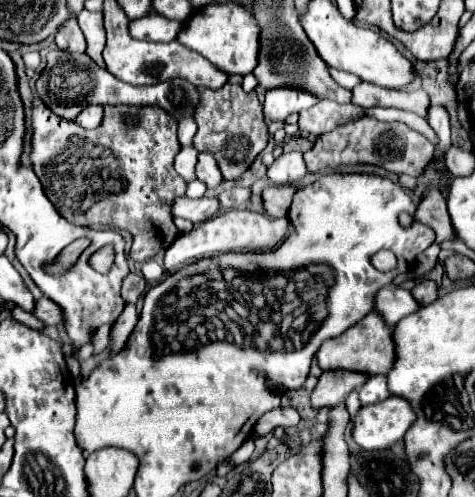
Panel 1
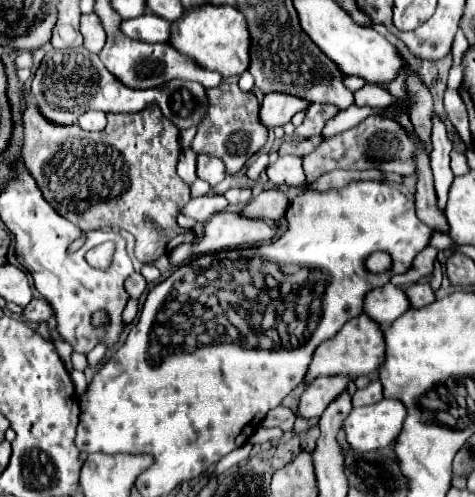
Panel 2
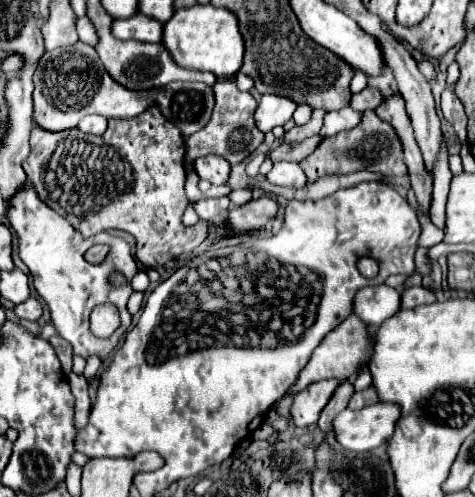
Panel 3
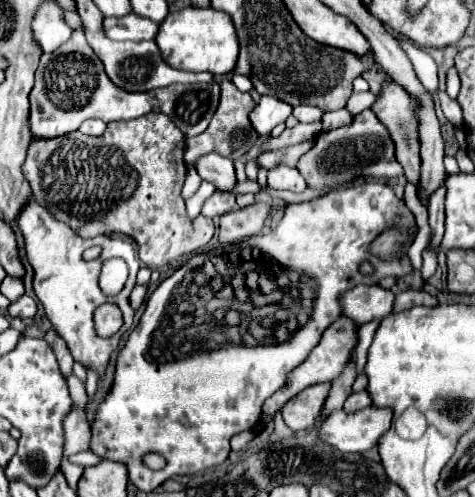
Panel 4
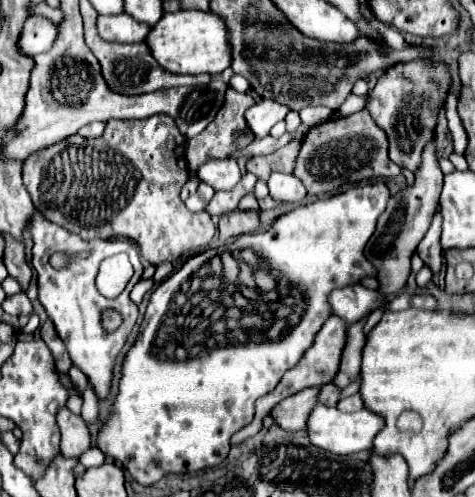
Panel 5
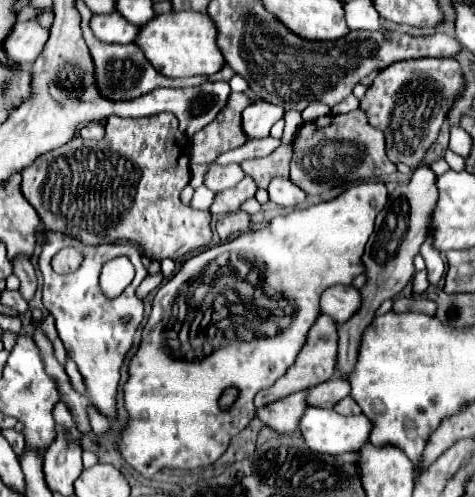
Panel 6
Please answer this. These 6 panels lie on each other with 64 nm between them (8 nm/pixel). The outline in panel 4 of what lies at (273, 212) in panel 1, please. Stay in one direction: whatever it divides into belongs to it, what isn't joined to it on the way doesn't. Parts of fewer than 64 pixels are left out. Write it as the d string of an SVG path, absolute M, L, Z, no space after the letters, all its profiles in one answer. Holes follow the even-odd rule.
M254 202L246 208L232 210L220 218L220 242L232 244L242 242L254 234L260 234L264 230L264 222L270 214L270 206L262 202Z

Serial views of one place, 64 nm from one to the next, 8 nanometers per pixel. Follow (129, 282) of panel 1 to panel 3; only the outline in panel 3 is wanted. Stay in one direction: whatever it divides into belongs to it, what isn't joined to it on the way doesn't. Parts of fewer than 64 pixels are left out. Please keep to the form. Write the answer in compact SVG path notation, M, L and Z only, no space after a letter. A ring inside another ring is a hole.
M138 270L138 272L134 274L134 278L132 278L130 284L132 284L132 290L134 290L134 292L144 292L144 290L148 288L150 280L148 280L148 276L146 276L144 270Z

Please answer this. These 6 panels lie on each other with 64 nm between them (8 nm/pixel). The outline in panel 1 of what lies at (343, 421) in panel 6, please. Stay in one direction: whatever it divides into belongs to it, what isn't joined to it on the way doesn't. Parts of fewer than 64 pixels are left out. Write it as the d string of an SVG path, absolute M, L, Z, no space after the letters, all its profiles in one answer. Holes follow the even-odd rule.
M390 396L384 402L364 406L352 422L352 436L364 450L382 450L404 438L416 422L416 412L408 400Z

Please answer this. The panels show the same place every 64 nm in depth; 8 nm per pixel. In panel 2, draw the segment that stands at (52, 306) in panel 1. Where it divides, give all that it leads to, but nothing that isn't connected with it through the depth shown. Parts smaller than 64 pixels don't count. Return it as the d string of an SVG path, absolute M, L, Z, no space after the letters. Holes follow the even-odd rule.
M34 298L26 308L24 308L24 318L30 322L46 322L54 314L52 306L44 298Z

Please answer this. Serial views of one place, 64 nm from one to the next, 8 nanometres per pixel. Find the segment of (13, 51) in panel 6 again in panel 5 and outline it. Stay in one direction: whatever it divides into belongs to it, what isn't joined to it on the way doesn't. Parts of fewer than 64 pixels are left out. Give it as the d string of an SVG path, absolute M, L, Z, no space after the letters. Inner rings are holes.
M32 16L28 24L24 24L24 36L20 36L20 48L28 52L28 56L36 56L54 46L58 38L58 24L46 16Z

